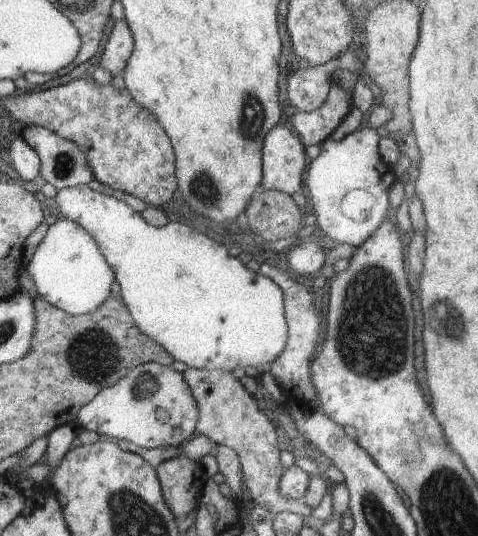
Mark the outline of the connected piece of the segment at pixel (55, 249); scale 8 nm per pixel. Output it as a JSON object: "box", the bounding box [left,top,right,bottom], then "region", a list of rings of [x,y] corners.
{"box":[24,218,115,316],"region":[[[67,218],[50,226],[46,237],[24,267],[34,281],[37,297],[72,316],[94,312],[112,296],[110,288],[115,282],[114,271],[92,235]]]}

